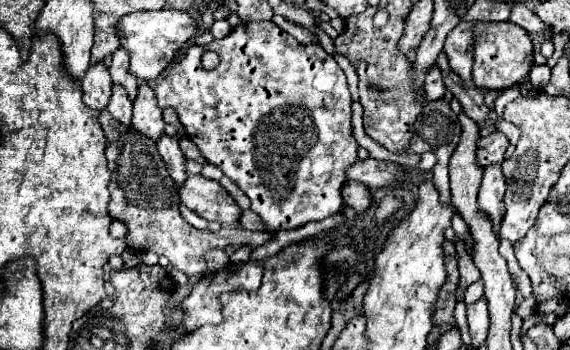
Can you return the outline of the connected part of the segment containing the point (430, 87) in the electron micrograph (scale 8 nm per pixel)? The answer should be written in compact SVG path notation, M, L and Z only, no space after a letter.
M434 64L428 71L424 81L426 102L441 100L445 94L445 84L441 78L441 70Z

